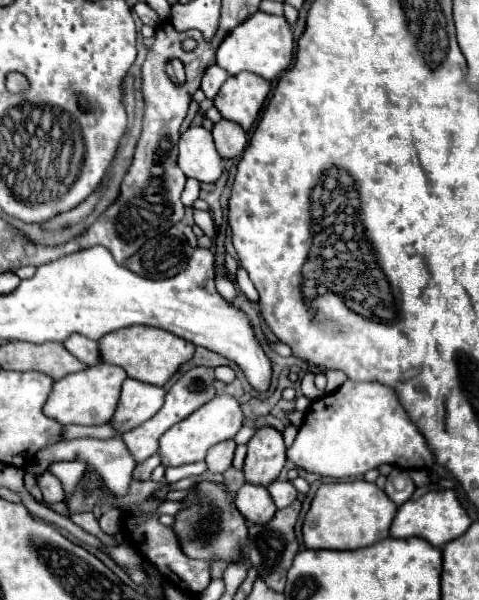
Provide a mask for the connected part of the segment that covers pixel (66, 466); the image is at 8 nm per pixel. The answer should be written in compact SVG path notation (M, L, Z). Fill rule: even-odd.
M75 459L75 461L61 461L61 463L53 463L49 467L53 471L53 475L57 475L63 483L63 489L65 489L65 503L73 497L79 481L83 479L83 473L87 469L87 463L81 461L81 459Z

